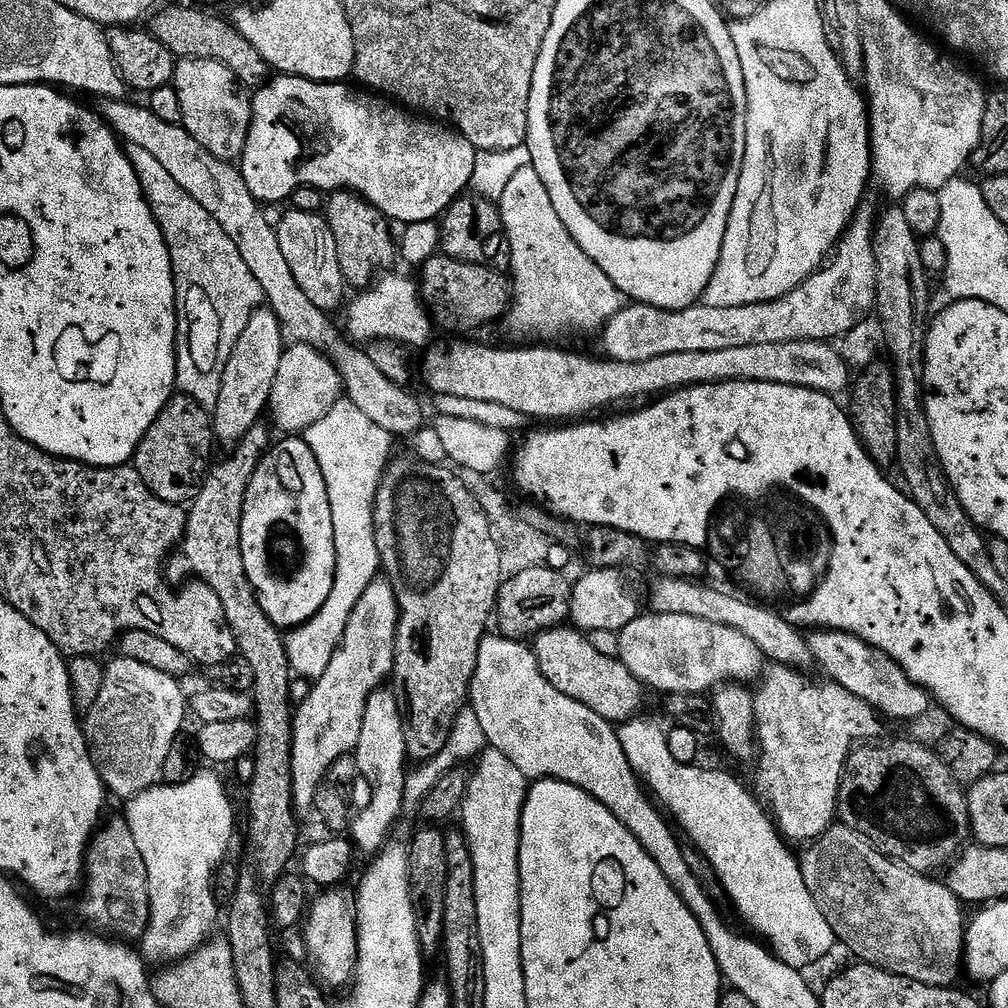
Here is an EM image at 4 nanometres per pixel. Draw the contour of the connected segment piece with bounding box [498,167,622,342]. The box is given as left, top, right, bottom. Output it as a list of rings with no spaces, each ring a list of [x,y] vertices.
[[[532,167],[518,170],[498,203],[512,255],[510,283],[514,303],[506,320],[512,323],[513,330],[520,336],[541,336],[544,342],[555,341],[552,339],[556,332],[568,332],[571,328],[576,332],[599,333],[610,322],[610,318],[620,312],[622,293],[614,286],[611,278],[585,254],[582,246],[574,242],[562,218],[558,218],[558,210],[554,210],[554,202],[550,202],[550,190],[546,190],[546,182],[538,178],[538,170]]]

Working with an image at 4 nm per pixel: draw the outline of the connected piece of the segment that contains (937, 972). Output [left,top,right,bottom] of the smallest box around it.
[798,822,966,988]

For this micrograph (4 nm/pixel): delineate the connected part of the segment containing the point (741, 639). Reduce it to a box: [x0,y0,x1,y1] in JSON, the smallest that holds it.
[618,611,766,694]

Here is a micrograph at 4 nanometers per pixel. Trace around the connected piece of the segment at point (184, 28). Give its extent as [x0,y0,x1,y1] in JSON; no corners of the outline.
[150,6,270,90]

